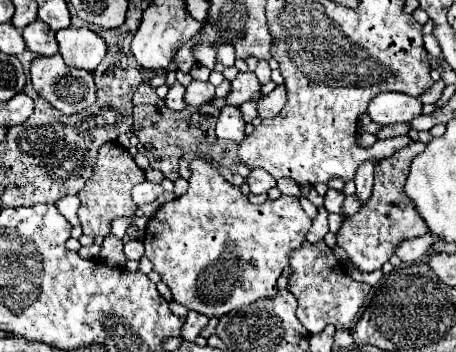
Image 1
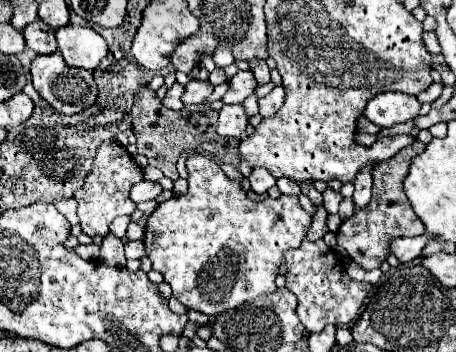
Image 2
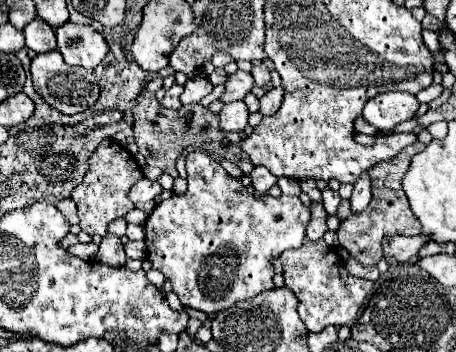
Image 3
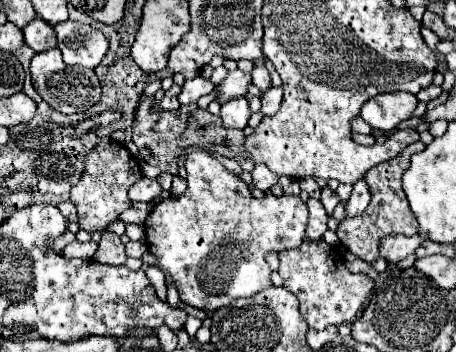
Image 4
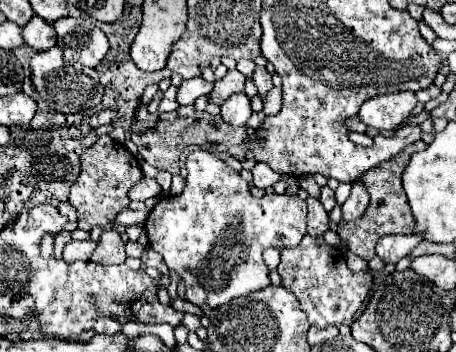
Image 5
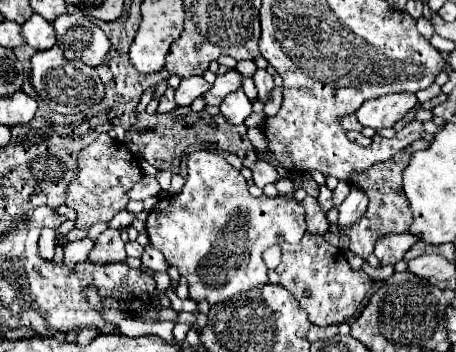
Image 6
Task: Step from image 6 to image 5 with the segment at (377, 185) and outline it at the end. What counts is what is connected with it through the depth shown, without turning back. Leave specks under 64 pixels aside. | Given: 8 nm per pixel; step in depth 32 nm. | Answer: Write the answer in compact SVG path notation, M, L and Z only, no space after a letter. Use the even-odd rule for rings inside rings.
M418 140L418 142L410 144L408 148L404 148L404 152L396 154L392 160L382 162L376 168L370 168L368 172L364 172L360 176L360 182L364 184L364 188L370 194L370 204L360 220L354 220L352 224L338 226L338 236L348 242L350 252L354 252L356 256L360 256L364 260L370 260L376 254L374 248L382 236L386 236L386 234L412 234L414 218L408 208L408 198L404 196L404 190L402 190L402 172L408 166L410 156L418 150L424 150L424 148L426 148L426 144L422 140Z

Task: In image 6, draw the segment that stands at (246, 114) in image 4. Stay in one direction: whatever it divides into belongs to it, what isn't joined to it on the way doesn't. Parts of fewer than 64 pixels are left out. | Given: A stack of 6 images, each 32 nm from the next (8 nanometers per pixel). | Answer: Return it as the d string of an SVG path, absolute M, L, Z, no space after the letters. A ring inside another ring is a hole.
M238 88L220 102L220 112L230 124L242 124L252 114L252 104L246 98L244 90Z

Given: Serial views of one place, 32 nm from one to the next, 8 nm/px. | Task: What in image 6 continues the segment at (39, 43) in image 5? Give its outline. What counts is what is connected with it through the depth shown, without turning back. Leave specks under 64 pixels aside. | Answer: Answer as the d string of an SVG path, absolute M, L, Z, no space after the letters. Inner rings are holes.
M32 14L32 18L22 24L22 36L34 50L48 50L56 44L52 22L44 20L40 14Z

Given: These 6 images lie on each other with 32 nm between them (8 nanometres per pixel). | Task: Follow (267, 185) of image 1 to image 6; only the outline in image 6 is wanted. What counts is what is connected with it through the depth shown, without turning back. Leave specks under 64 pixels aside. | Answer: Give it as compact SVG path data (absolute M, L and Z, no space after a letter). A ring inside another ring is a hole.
M258 160L254 166L252 166L252 178L254 178L254 184L258 188L264 188L266 184L270 182L276 182L280 176L276 172L276 168L272 164L268 164L266 160Z

